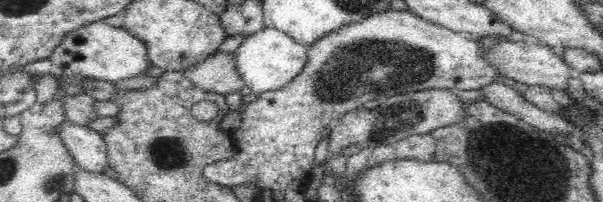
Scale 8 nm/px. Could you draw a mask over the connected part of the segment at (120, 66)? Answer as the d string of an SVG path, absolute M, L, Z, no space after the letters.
M101 20L68 32L54 48L51 56L25 67L20 66L19 69L33 75L52 74L59 78L78 74L86 78L117 82L142 75L142 72L152 66L146 54L146 46L141 40L125 29L107 25Z

